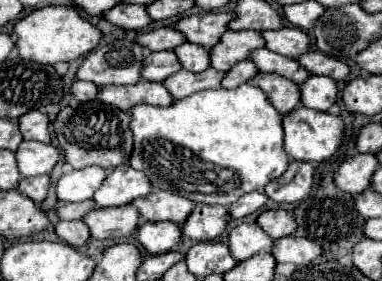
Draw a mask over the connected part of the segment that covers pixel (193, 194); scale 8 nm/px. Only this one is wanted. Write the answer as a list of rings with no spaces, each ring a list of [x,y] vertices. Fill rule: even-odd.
[[[240,84],[234,90],[202,90],[188,98],[174,100],[170,106],[138,104],[132,110],[130,130],[134,136],[134,152],[128,164],[146,172],[154,188],[172,190],[196,204],[230,206],[242,194],[264,188],[270,180],[284,174],[290,158],[282,148],[282,114],[266,100],[260,88]]]

